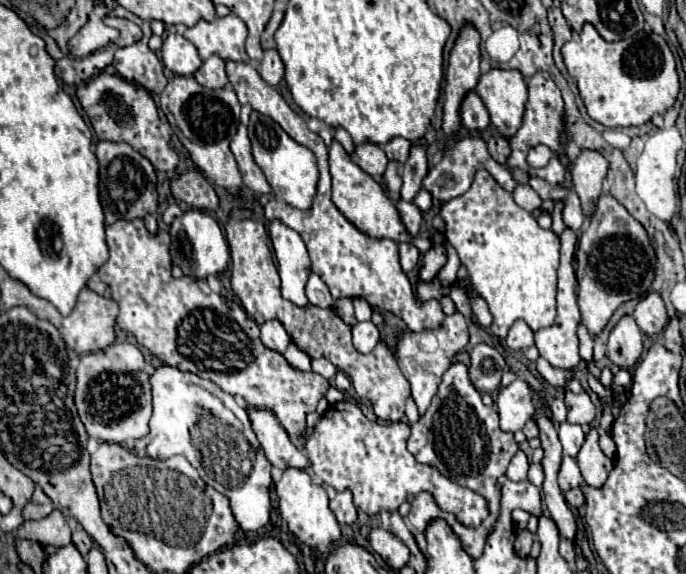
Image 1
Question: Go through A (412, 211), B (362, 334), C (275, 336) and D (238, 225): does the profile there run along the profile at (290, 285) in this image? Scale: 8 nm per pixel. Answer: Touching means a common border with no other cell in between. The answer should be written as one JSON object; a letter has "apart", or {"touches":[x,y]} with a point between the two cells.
{"A":"apart","B":"apart","C":"apart","D":{"touches":[279,275]}}

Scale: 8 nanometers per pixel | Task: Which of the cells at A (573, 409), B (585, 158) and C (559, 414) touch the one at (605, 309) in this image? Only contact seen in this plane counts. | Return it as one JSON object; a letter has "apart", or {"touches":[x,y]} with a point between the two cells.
{"A":"apart","B":{"touches":[596,206]},"C":"apart"}

